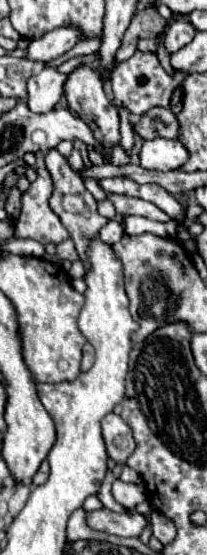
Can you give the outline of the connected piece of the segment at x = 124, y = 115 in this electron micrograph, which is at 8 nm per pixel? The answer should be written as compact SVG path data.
M119 106L119 116L121 116L121 142L119 146L127 152L127 156L131 156L131 150L133 150L133 128L129 124L129 112L125 108Z

